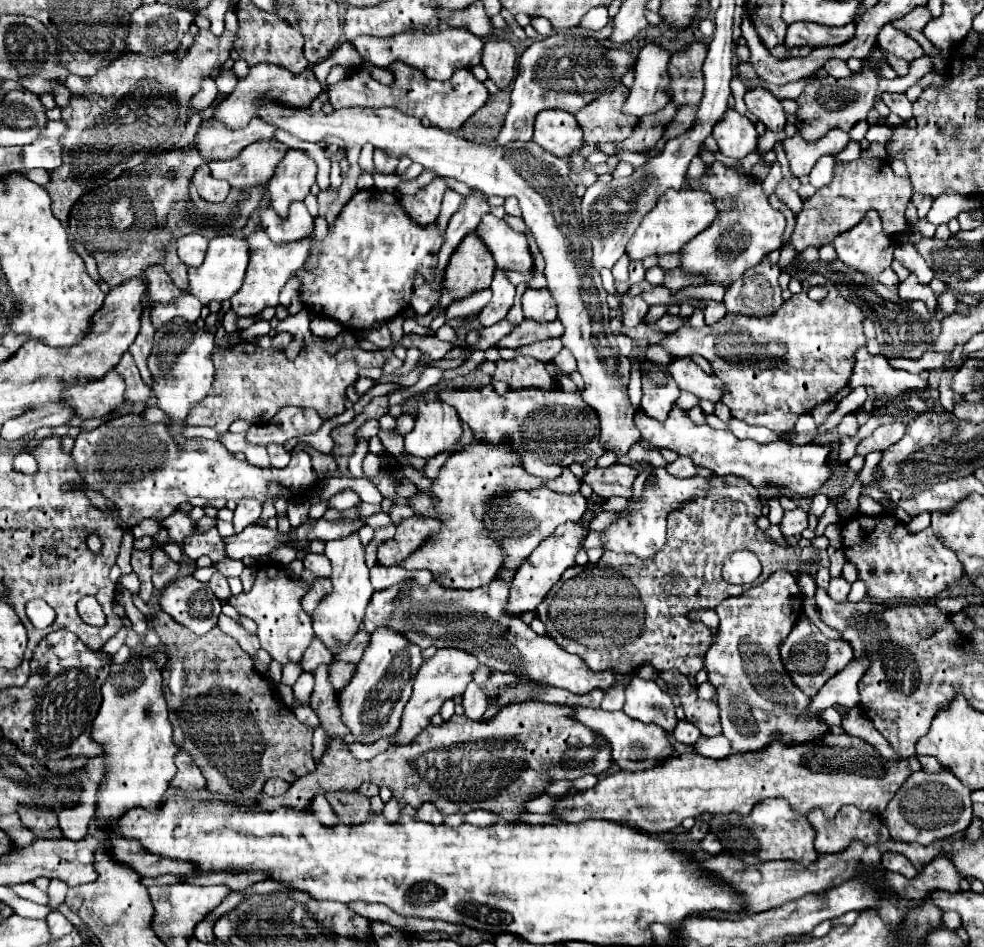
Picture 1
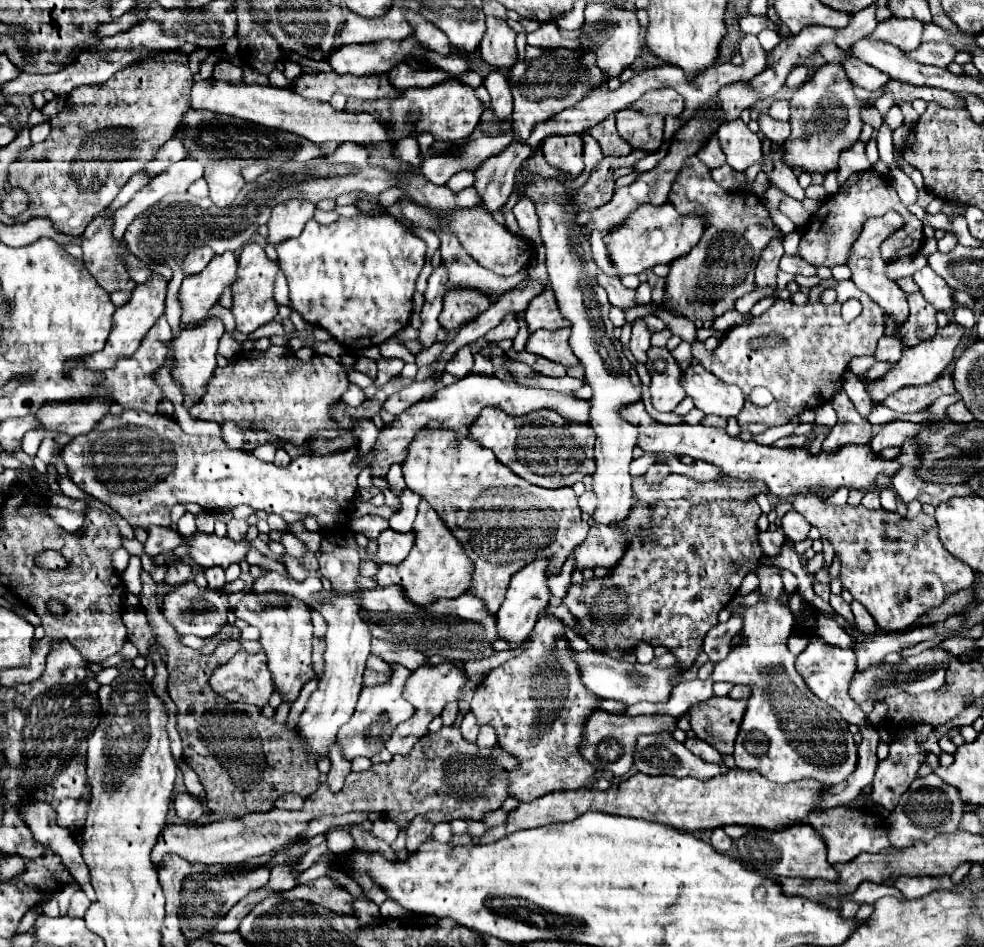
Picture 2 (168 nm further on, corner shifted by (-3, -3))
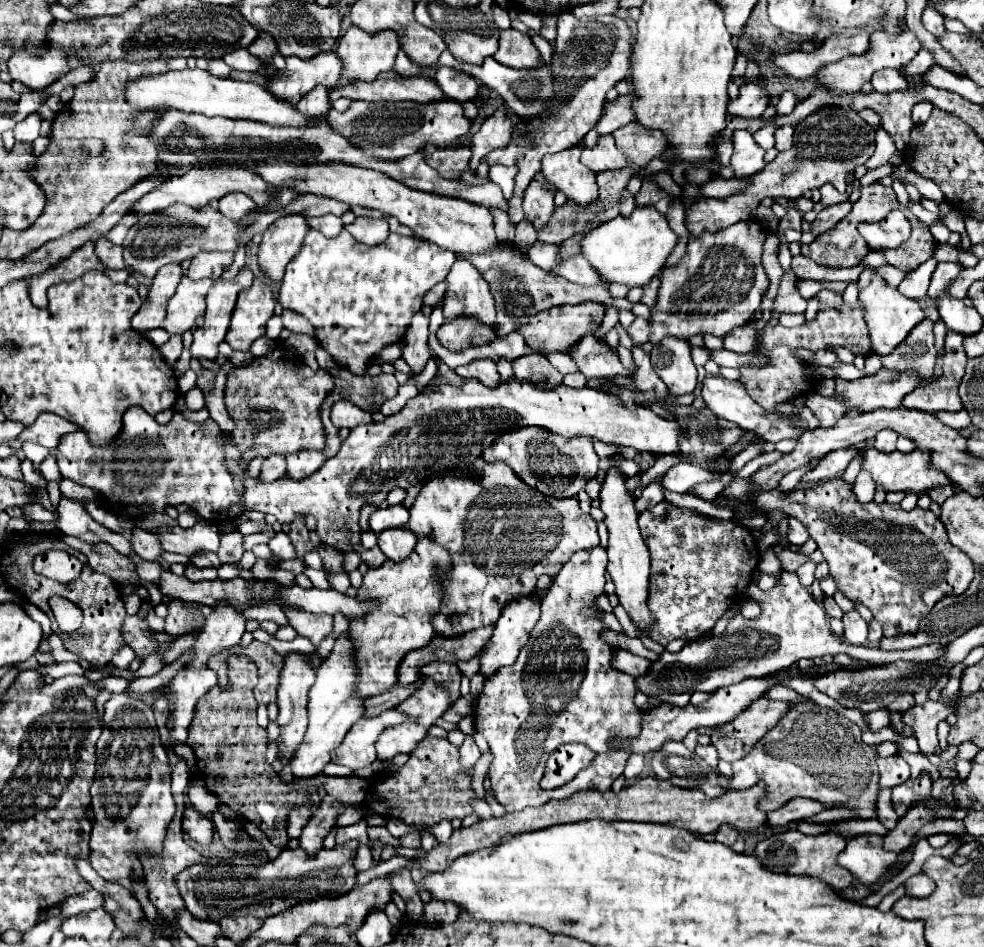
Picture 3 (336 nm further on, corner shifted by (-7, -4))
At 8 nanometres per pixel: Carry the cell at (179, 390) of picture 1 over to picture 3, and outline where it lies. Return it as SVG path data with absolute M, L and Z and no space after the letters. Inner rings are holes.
M242 268L238 278L234 282L218 280L208 296L206 296L206 320L204 324L194 330L194 342L190 346L190 354L198 360L216 362L218 358L218 344L224 342L224 336L230 326L232 310L236 304L236 296L240 290L248 288L252 284L252 272L248 268Z

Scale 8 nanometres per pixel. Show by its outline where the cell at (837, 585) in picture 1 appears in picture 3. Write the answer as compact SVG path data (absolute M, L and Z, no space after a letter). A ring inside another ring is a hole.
M856 610L846 612L846 614L842 616L842 622L844 622L844 640L846 640L848 644L856 644L856 646L866 644L868 624L866 624L866 620L864 620Z

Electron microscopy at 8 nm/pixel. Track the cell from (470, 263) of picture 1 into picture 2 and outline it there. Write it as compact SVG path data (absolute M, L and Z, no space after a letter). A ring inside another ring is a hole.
M452 289L444 295L444 309L440 313L440 327L444 327L446 331L460 329L466 323L474 321L488 307L490 307L490 301L482 293L468 291L468 289Z

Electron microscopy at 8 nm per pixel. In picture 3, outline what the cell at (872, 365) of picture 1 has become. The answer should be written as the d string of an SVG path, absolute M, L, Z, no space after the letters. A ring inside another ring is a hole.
M956 332L946 334L946 352L944 354L952 354L952 360L944 358L942 376L930 384L918 386L914 392L910 392L902 400L904 408L914 408L914 410L930 412L930 414L936 414L942 410L956 412L962 408L962 402L958 398L958 384L964 376L964 366L968 360L964 354L962 340L964 340L964 336L960 336Z

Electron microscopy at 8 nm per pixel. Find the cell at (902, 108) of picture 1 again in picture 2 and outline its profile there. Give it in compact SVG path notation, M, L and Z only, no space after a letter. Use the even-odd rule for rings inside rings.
M890 107L890 111L888 111L888 115L884 117L884 121L886 121L886 125L890 127L890 131L894 131L896 127L900 127L902 125L902 121L904 121L904 117L902 117L902 111L900 111L900 107Z

